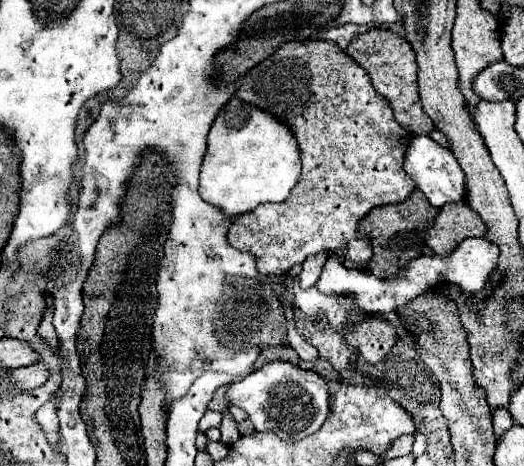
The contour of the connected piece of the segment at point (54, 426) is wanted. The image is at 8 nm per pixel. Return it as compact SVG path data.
M51 399L51 403L45 403L39 411L37 411L37 421L39 425L45 429L47 439L53 447L59 445L59 419L57 419L57 403L55 399Z

